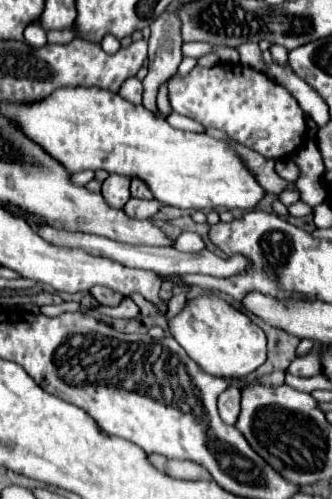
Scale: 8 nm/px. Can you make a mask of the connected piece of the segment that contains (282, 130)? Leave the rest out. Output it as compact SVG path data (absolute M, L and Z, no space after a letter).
M218 63L210 69L198 65L184 77L174 75L168 79L168 99L176 113L220 129L268 159L288 157L306 139L306 119L298 101L286 87L248 65Z

